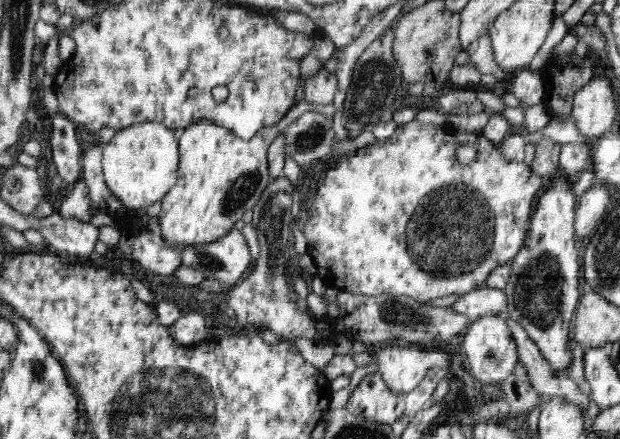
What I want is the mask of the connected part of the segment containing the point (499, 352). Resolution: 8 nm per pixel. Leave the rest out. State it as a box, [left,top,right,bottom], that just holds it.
[461,315,519,386]

